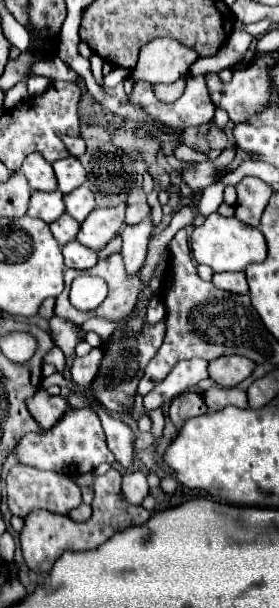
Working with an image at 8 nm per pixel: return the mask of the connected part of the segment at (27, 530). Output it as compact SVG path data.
M110 468L104 476L98 476L94 480L94 502L92 502L92 516L86 522L74 522L68 516L38 510L30 512L30 516L24 518L24 530L20 534L20 546L24 560L32 572L48 574L52 564L66 552L66 550L94 550L106 540L110 540L116 532L128 528L128 526L140 526L144 524L152 514L144 510L142 506L130 506L120 498L120 482L122 474L114 468Z

